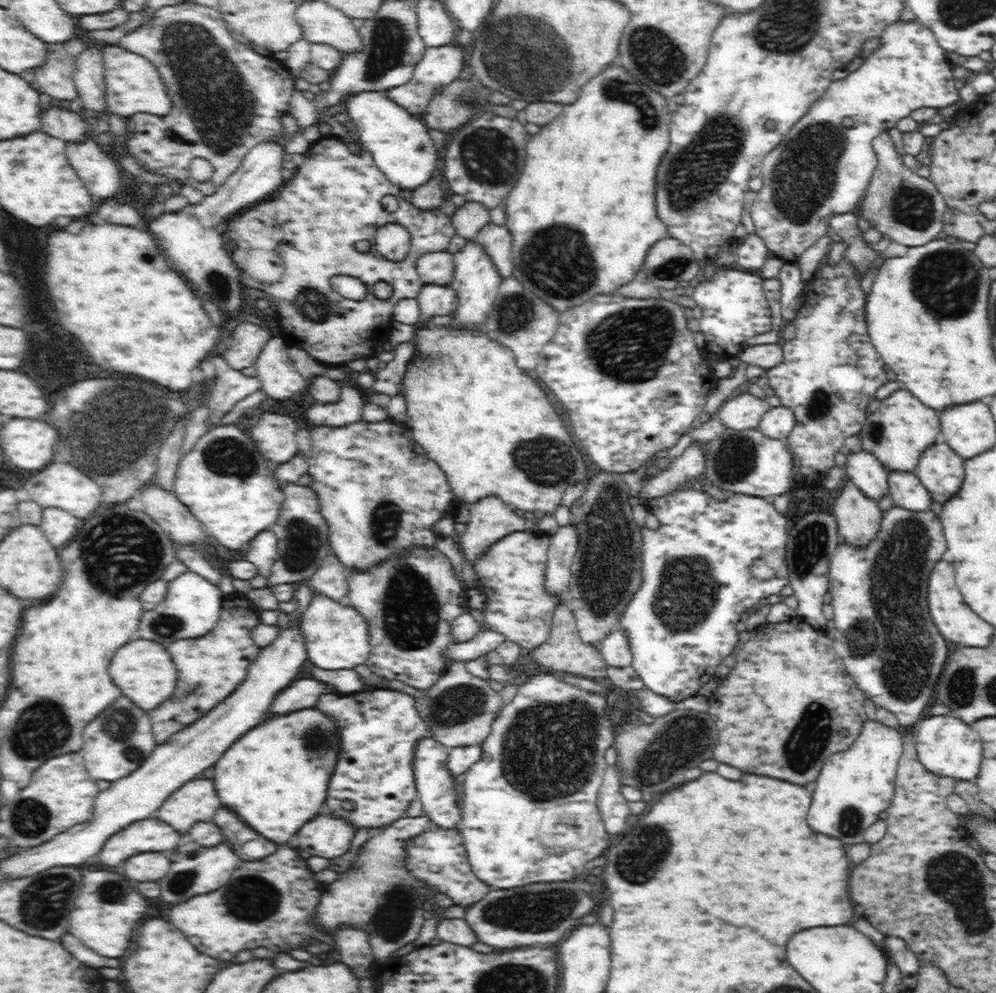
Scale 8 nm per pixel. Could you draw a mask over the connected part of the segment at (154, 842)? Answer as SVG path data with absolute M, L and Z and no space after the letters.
M156 815L137 820L110 836L103 845L100 862L108 866L120 864L124 858L139 852L165 852L176 848L185 837Z

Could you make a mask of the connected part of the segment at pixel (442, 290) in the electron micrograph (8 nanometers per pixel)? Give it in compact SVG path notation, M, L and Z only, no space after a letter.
M425 284L420 290L417 299L418 303L420 303L420 318L416 326L428 326L427 318L431 314L451 314L456 310L456 291L451 285Z

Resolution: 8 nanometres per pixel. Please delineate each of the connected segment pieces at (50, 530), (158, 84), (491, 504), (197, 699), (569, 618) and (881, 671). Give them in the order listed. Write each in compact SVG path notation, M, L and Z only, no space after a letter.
M56 507L43 508L41 516L39 528L54 547L66 546L76 534L76 528L82 524L80 518Z
M102 44L99 48L102 60L105 66L105 101L107 102L107 111L122 118L134 117L139 113L152 114L156 116L166 116L171 113L171 97L164 88L163 81L155 65L141 55L128 52L120 45Z
M484 496L478 503L470 504L469 516L470 520L467 523L466 531L462 535L454 534L455 523L450 516L444 516L444 520L440 520L440 524L436 524L436 534L451 537L454 542L458 541L459 548L462 548L462 552L470 564L474 564L480 555L486 554L492 543L496 543L504 536L514 532L526 531L526 520L516 515L514 509L508 508L508 504L505 504L498 496Z
M234 606L232 613L232 616L222 614L218 624L200 636L200 640L178 639L167 646L172 662L176 663L176 692L154 710L147 711L157 745L167 742L175 732L184 730L231 695L247 677L250 665L260 656L263 648L252 637L252 630L262 624L260 614L240 606Z
M565 601L560 602L559 606L555 608L552 618L548 638L542 637L537 642L538 647L529 652L528 655L534 660L538 660L548 670L562 670L562 672L569 672L567 674L584 674L584 676L593 679L600 678L600 676L606 677L608 665L599 647L589 646L588 643L582 641L575 625L574 613Z
M894 503L881 515L880 530L870 543L862 547L842 543L830 556L828 593L832 596L834 629L829 635L836 642L840 640L838 650L844 652L840 658L864 696L869 694L876 705L894 712L900 724L910 726L930 702L949 657L948 644L936 632L928 610L928 580L934 565L944 556L946 539L939 515L931 509L910 511Z

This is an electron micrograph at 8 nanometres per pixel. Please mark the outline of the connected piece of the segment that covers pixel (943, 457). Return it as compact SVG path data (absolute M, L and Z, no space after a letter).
M941 439L932 443L922 454L915 474L932 499L944 503L960 490L964 482L966 460Z

